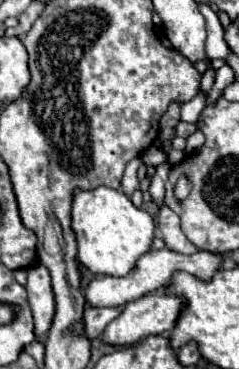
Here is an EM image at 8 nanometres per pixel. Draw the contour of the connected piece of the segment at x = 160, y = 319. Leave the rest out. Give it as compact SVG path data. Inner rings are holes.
M163 291L147 293L135 301L129 301L123 307L121 315L107 325L101 339L109 345L135 345L149 335L161 335L163 331L171 331L175 327L175 323L179 321L183 309L185 309L185 299L179 295L169 295Z

